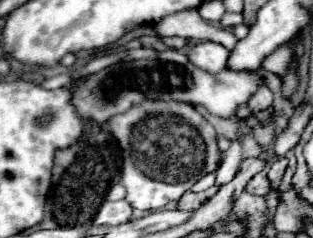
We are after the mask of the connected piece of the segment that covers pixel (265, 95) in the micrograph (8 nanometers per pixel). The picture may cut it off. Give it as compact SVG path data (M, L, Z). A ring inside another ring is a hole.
M260 85L260 87L256 89L256 93L250 97L248 105L250 105L252 109L266 109L266 107L270 107L270 105L272 105L272 91L270 91L266 85Z

